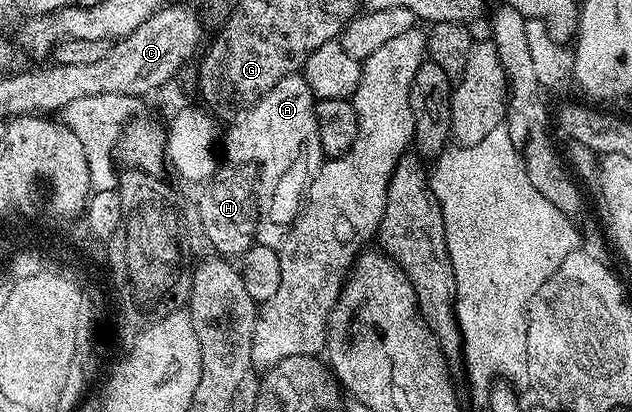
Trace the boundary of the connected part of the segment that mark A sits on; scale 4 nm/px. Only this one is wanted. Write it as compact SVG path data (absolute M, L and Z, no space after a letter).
M300 73L289 74L286 78L279 80L277 84L270 91L266 92L262 98L254 103L249 109L236 119L237 123L230 128L229 131L224 131L223 134L223 154L225 154L230 163L233 164L252 164L255 167L255 185L257 187L257 204L259 207L259 222L263 227L264 241L269 244L276 243L282 237L284 231L288 230L293 225L293 221L297 219L297 215L303 205L305 191L309 185L309 179L313 177L316 170L321 167L323 155L321 152L321 145L319 144L319 124L315 124L315 95L313 90L307 84L307 80Z

